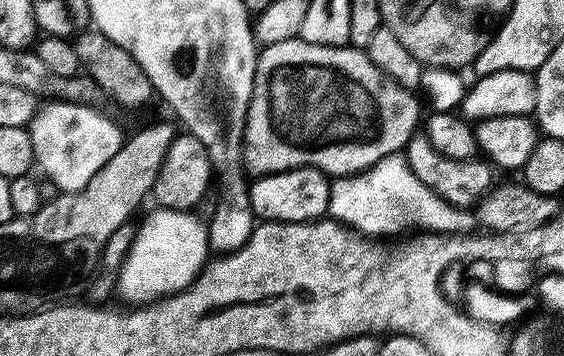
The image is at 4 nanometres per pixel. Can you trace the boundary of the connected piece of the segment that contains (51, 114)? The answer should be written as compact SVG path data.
M51 100L43 107L36 109L32 113L29 129L33 140L33 152L38 169L43 169L51 177L51 182L59 192L70 192L72 190L84 190L97 176L97 172L104 166L112 156L119 151L121 137L119 138L119 126L111 119L99 111L91 104L80 104L66 100Z

